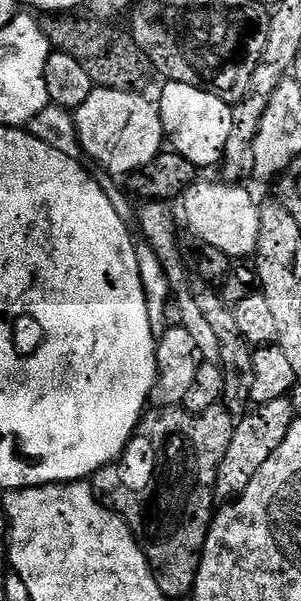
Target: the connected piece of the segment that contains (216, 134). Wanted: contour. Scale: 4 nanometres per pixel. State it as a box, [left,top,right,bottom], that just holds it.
[159,81,234,168]

